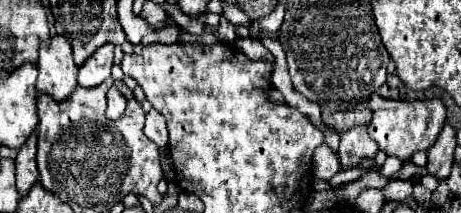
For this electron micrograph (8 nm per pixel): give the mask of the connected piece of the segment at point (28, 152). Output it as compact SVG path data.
M32 133L16 157L16 187L20 191L20 197L26 197L26 193L32 189L32 185L38 183L36 141L38 141L38 137L36 137L36 133Z

